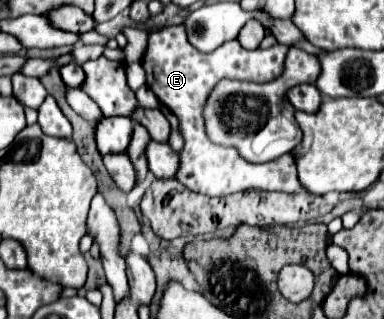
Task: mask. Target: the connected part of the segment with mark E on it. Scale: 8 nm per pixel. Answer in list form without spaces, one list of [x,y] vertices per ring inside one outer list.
[[[181,24],[167,26],[159,32],[149,34],[149,46],[143,56],[147,86],[179,120],[179,132],[185,144],[183,144],[183,150],[179,152],[179,170],[175,178],[181,184],[185,184],[189,190],[207,194],[207,196],[229,196],[233,192],[243,192],[251,188],[285,190],[285,192],[301,190],[301,184],[297,184],[297,170],[291,154],[285,154],[265,164],[253,164],[253,162],[241,160],[235,148],[221,148],[217,144],[209,144],[205,136],[205,126],[201,120],[201,106],[205,106],[205,96],[209,96],[209,88],[213,88],[213,84],[217,84],[221,78],[253,80],[253,82],[273,80],[283,72],[287,50],[289,48],[283,44],[273,44],[267,50],[261,50],[261,48],[245,50],[237,40],[231,40],[221,44],[217,50],[209,54],[201,54],[189,44]]]

